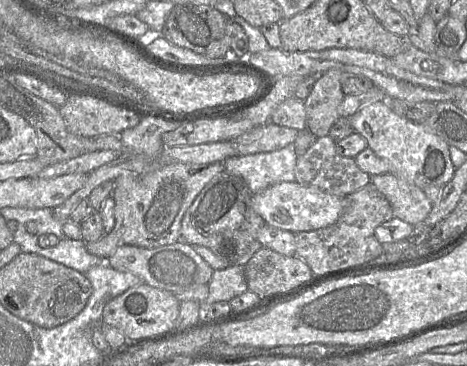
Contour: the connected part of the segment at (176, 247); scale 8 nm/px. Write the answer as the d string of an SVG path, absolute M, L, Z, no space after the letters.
M183 240L173 244L146 249L122 245L107 259L107 264L120 272L130 272L152 287L179 294L199 285L209 284L214 269Z

